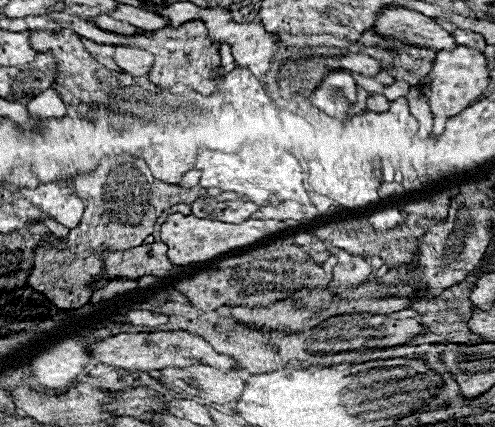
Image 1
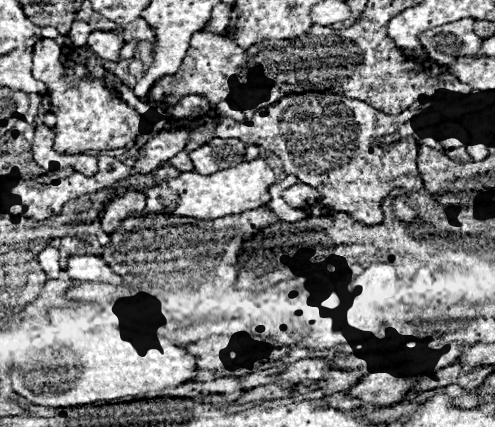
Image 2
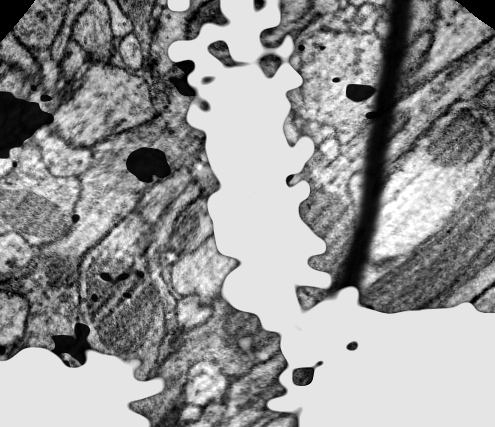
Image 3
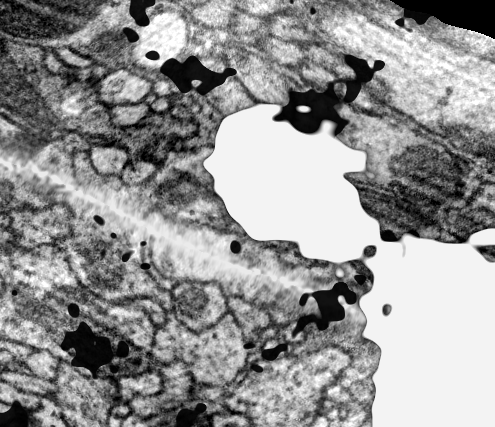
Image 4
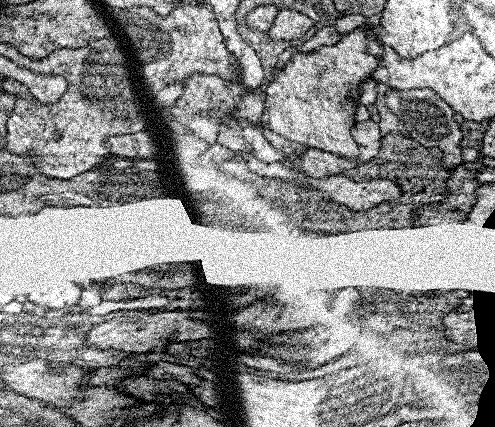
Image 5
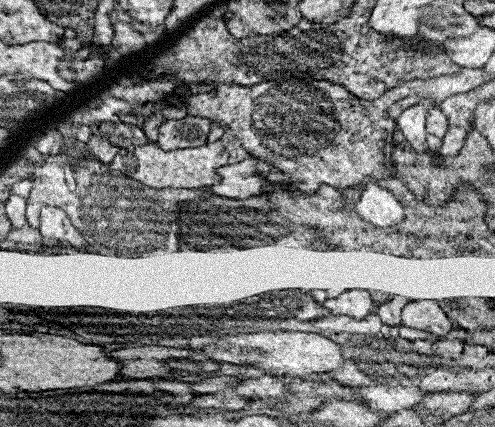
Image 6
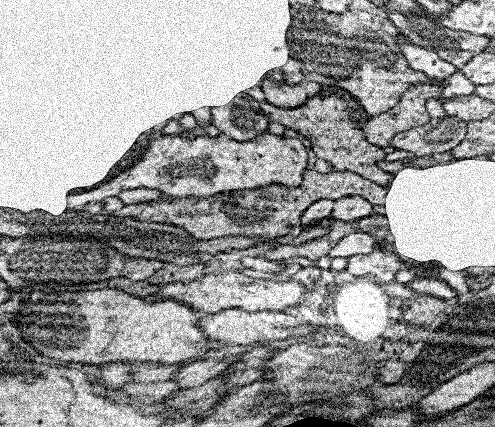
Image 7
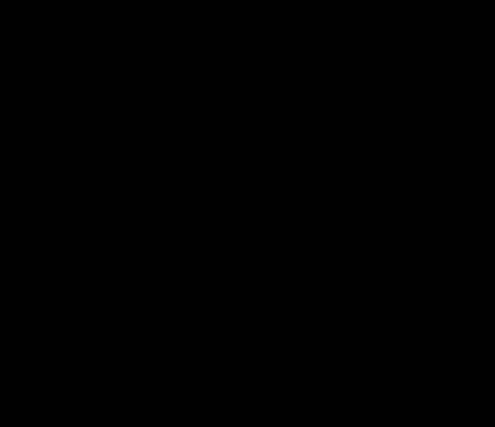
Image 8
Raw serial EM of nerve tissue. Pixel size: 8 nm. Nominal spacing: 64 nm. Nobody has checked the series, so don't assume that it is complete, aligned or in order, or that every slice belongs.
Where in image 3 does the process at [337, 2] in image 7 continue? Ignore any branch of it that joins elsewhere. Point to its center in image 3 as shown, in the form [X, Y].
[12, 251]

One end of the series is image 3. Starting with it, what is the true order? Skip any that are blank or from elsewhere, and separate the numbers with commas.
3, 6, 2, 5, 1, 4, 7

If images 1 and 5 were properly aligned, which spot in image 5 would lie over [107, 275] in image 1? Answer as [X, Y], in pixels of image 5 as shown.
[94, 156]

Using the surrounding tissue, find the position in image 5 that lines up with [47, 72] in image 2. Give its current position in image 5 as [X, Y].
[360, 59]

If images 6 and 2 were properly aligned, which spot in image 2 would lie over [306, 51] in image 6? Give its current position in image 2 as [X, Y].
[326, 58]

